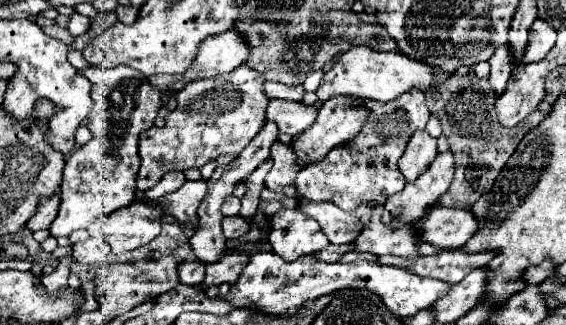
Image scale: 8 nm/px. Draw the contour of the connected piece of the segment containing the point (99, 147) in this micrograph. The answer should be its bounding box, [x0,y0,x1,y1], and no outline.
[49,66,161,236]

